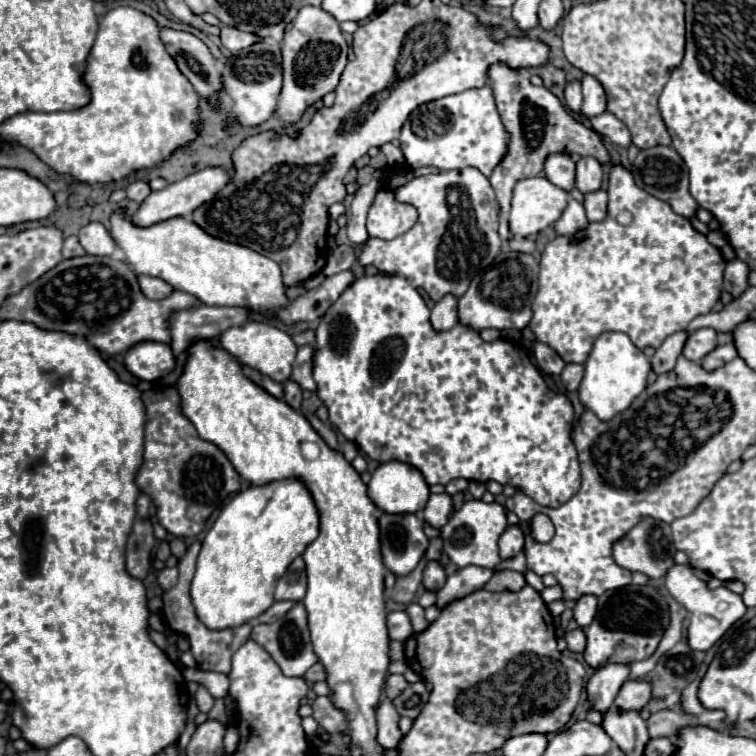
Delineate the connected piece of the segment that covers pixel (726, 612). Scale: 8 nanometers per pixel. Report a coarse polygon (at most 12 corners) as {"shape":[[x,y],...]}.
{"shape":[[672,566],[668,592],[690,612],[688,646],[708,650],[746,612],[740,594],[710,590]]}

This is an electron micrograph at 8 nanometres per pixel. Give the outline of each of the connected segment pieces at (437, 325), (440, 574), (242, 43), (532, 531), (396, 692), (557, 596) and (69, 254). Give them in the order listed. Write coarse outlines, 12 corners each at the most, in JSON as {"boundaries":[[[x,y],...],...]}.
{"boundaries":[[[446,294],[432,308],[434,330],[458,324],[456,296]],[[430,560],[424,570],[426,590],[438,592],[446,584],[446,568]],[[220,24],[220,42],[232,54],[260,38]],[[534,514],[526,526],[538,542],[554,536],[554,526],[546,514]],[[400,674],[388,676],[386,696],[394,700],[408,682]],[[552,586],[542,590],[542,600],[546,604],[562,600],[562,586]],[[68,236],[64,240],[62,256],[76,258],[84,256],[78,236]]]}

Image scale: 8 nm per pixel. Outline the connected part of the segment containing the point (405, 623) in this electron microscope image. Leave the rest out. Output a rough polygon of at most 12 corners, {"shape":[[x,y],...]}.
{"shape":[[402,610],[388,614],[392,640],[404,642],[414,634],[410,616]]}

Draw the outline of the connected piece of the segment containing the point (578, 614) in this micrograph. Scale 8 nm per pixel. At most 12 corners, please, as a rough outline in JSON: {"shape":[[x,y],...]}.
{"shape":[[582,596],[574,606],[574,620],[586,628],[596,614],[596,596]]}

